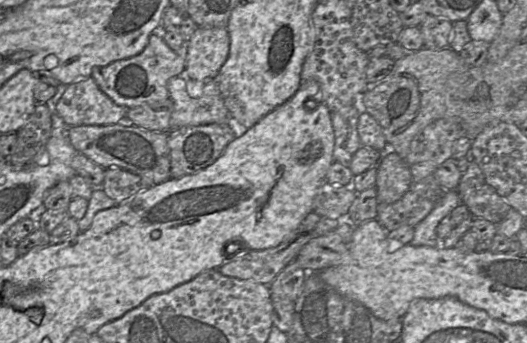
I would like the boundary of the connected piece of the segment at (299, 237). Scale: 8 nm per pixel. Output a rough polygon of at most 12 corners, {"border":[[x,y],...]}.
{"border":[[321,217],[313,229],[290,234],[263,250],[243,247],[218,271],[269,285],[313,238],[334,231]]}

